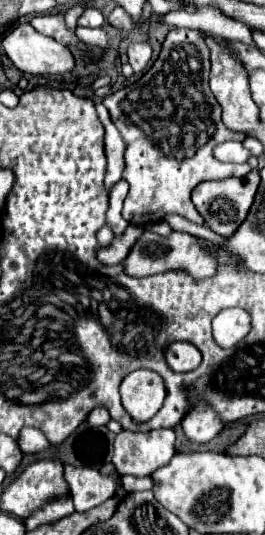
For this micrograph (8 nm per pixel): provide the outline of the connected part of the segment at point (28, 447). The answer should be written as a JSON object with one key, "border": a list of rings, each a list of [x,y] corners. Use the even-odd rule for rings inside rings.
{"border":[[[24,429],[20,437],[22,439],[18,441],[18,445],[26,455],[38,455],[42,451],[50,451],[52,449],[52,445],[44,439],[44,435],[38,429]]]}

